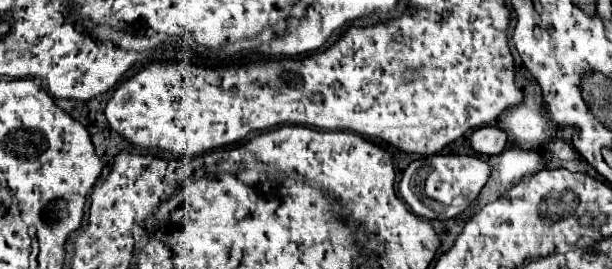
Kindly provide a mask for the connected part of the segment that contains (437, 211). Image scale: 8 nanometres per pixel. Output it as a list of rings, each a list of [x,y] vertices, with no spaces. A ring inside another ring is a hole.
[[[432,155],[426,159],[412,161],[404,171],[400,181],[400,195],[406,205],[424,219],[452,219],[466,211],[466,207],[478,197],[480,189],[486,185],[490,167],[480,157],[470,155]]]

